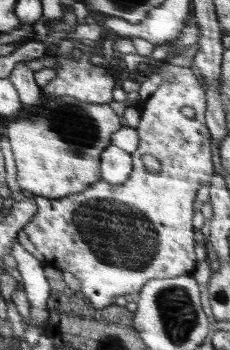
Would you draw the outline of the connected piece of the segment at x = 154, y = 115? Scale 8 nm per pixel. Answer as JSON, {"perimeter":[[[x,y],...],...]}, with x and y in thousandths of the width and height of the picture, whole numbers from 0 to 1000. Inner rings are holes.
{"perimeter":[[[704,183],[713,234],[626,294],[604,357],[587,366],[604,414],[570,440],[578,483],[548,520],[513,531],[461,520],[417,520],[339,554],[222,569],[148,557],[161,591],[148,623],[104,649],[148,709],[191,731],[191,760],[296,774],[339,794],[348,834],[417,880],[478,874],[504,846],[596,840],[661,794],[757,794],[826,780],[852,760],[843,731],[843,651],[835,651],[835,583],[878,531],[909,531],[922,509],[922,440],[913,440],[913,383],[887,354],[896,280],[887,251],[861,234],[830,194]],[[791,309],[848,314],[848,331],[791,329]],[[657,440],[696,463],[691,491],[648,491],[617,446]]]}

